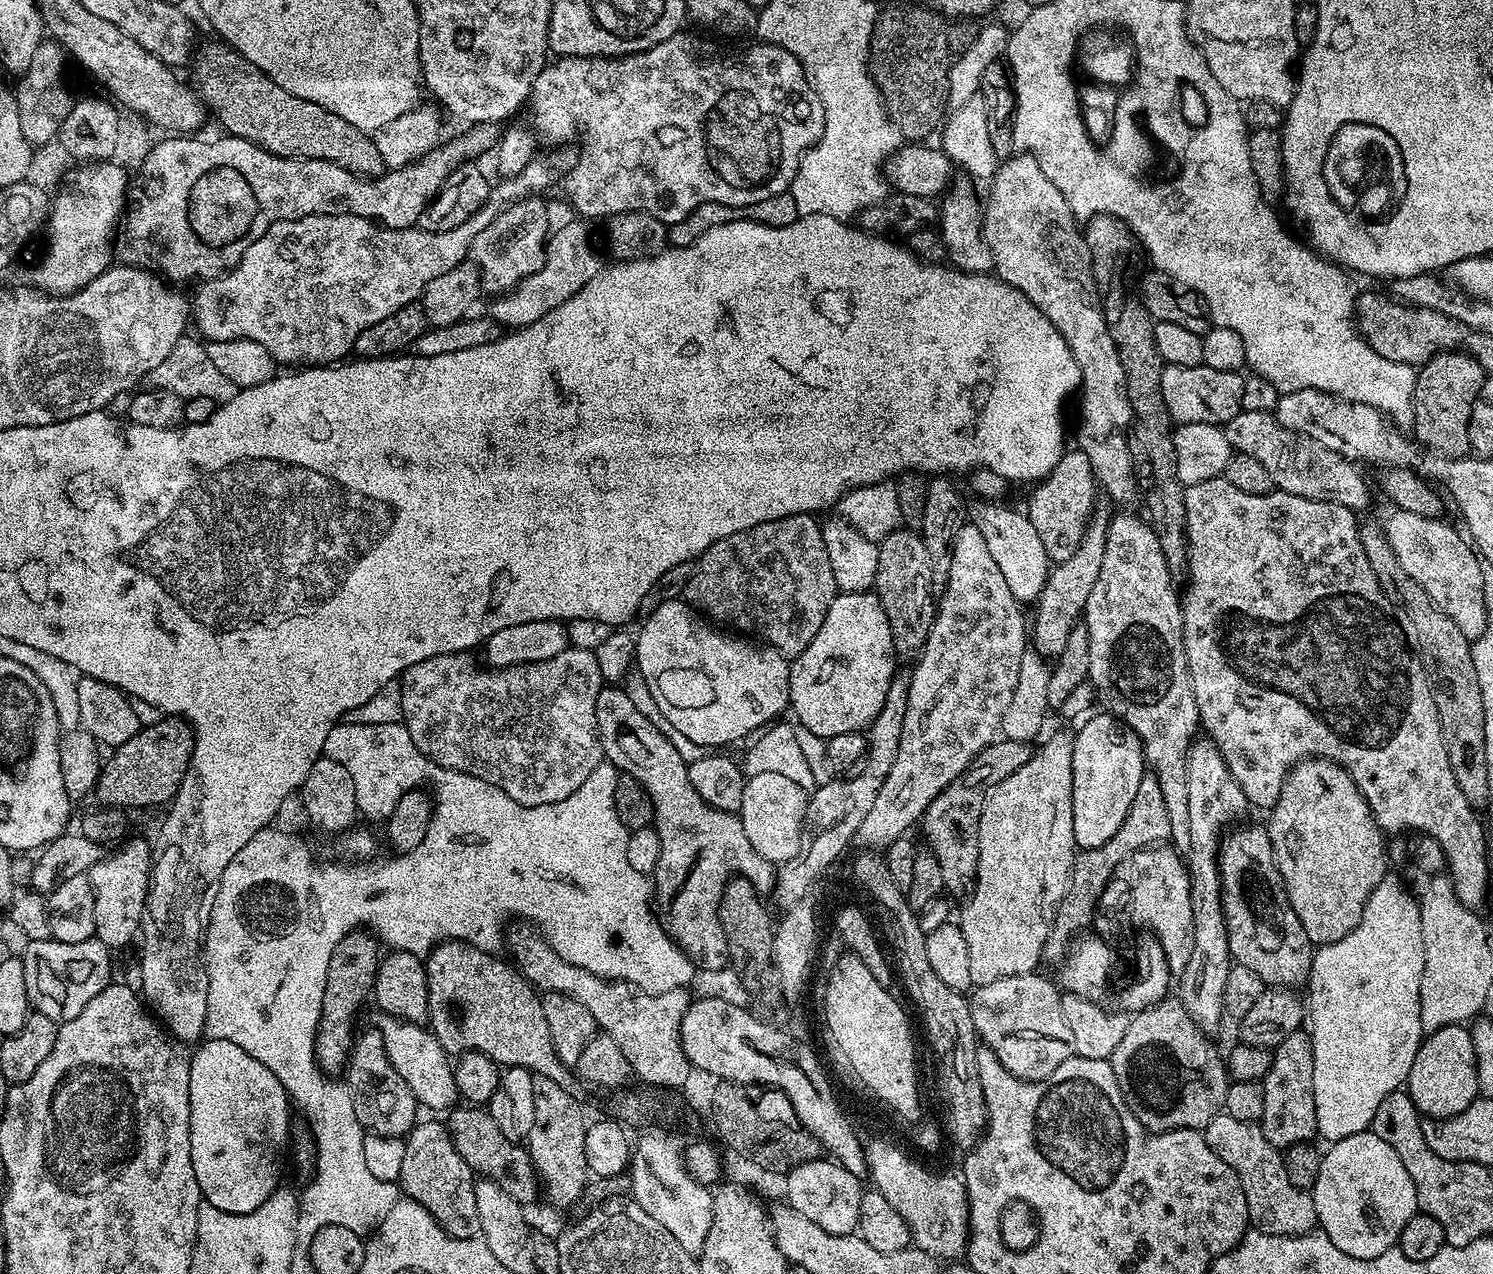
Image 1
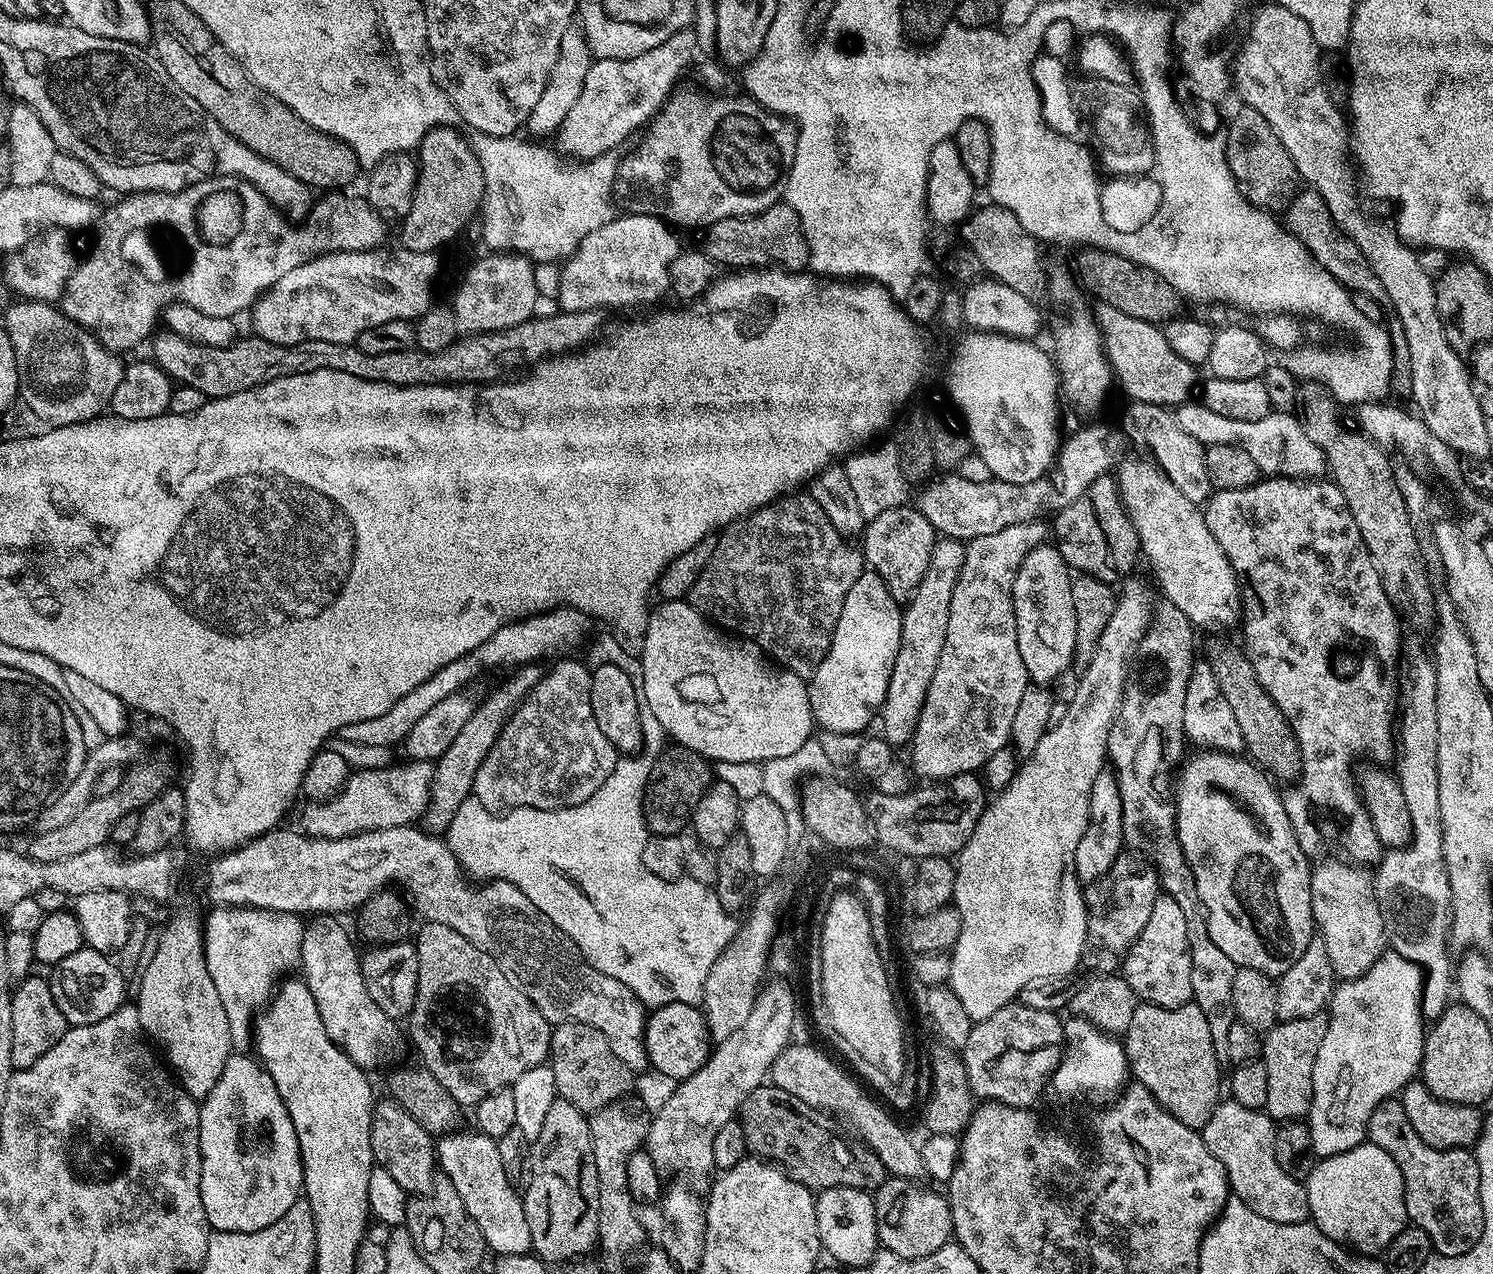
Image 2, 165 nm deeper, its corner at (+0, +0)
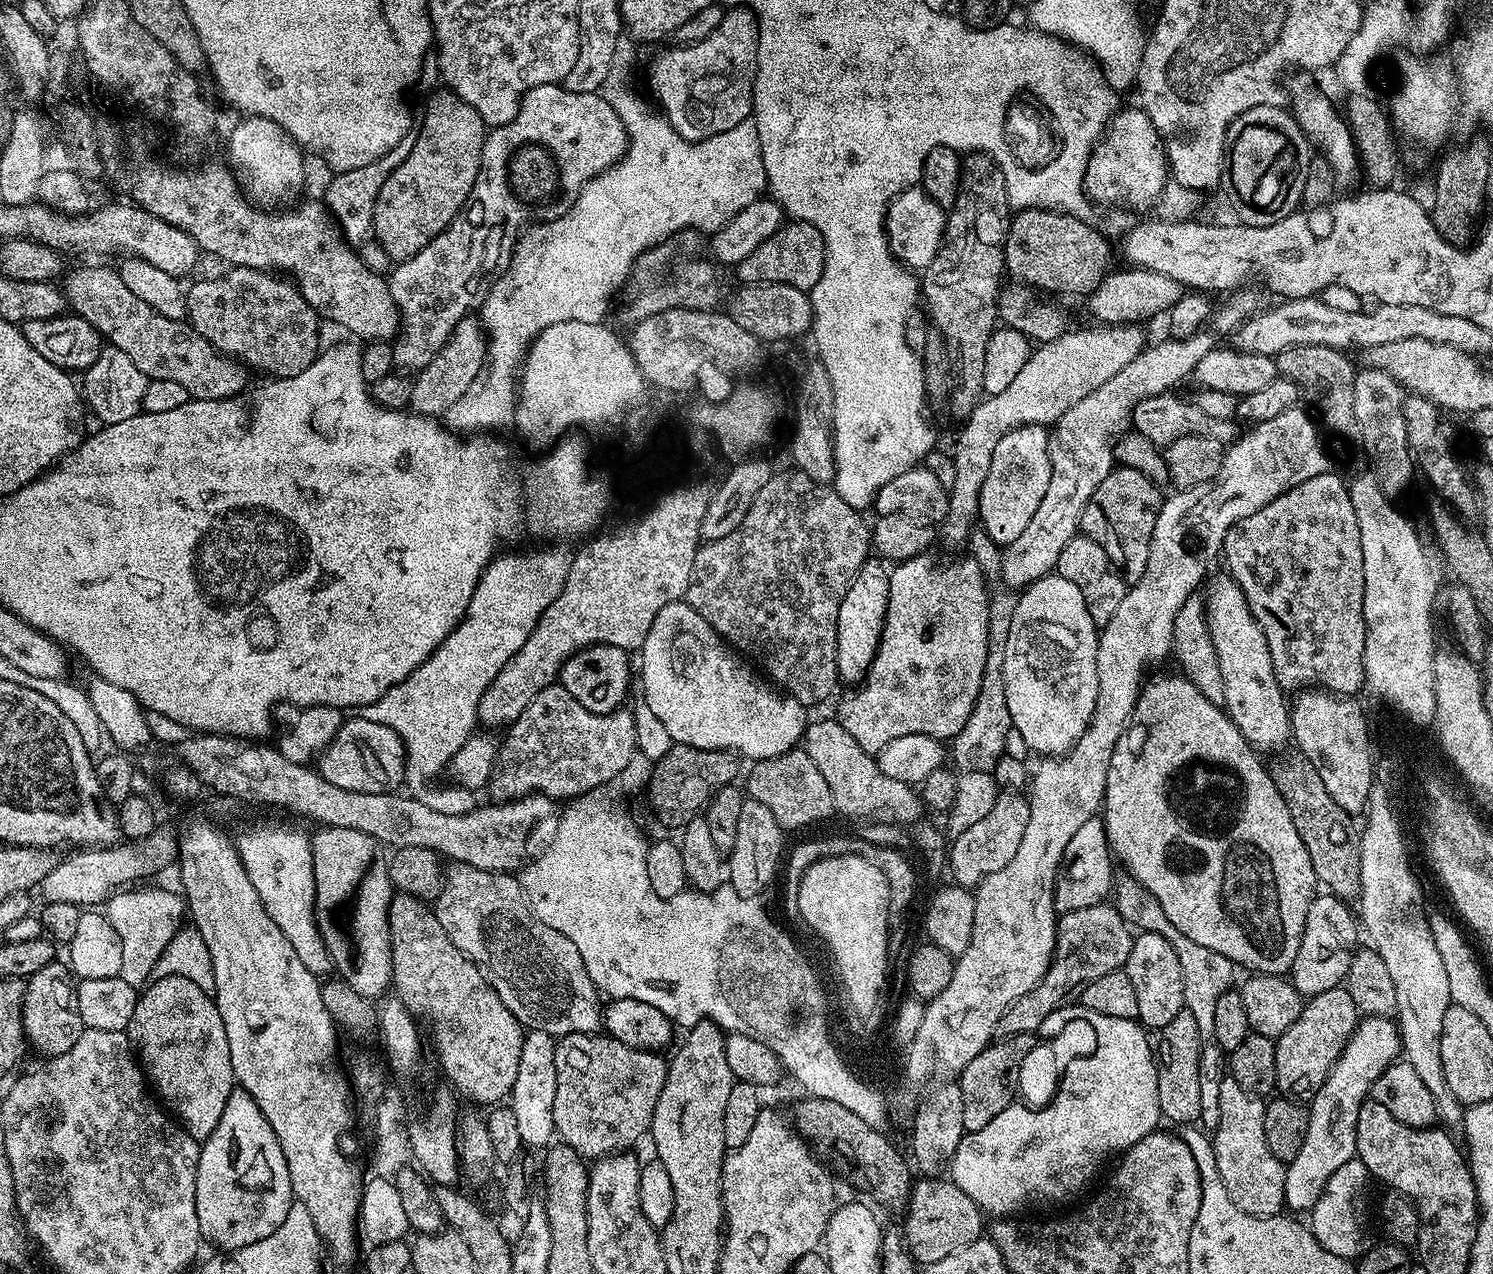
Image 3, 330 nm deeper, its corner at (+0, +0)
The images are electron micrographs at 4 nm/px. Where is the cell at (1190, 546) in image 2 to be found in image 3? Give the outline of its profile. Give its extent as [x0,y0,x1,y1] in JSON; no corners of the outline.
[1206,575,1292,754]

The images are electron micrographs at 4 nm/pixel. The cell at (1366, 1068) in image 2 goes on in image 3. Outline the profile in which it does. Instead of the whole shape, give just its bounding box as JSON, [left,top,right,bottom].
[1284,1016,1401,1213]

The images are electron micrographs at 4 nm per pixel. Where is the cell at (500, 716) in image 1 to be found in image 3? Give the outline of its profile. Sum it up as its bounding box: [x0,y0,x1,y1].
[491,682,638,802]

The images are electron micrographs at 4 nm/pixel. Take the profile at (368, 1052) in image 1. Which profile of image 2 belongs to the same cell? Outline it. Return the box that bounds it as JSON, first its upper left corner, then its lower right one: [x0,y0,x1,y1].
[370,1098,438,1197]

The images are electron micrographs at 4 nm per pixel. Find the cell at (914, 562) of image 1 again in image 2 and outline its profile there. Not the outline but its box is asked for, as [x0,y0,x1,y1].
[862,506,938,589]

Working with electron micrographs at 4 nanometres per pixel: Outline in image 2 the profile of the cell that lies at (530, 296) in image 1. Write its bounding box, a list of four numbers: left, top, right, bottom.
[559,212,682,311]

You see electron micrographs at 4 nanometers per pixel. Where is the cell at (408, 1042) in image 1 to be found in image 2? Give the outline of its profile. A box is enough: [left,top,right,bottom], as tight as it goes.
[299,914,402,1070]

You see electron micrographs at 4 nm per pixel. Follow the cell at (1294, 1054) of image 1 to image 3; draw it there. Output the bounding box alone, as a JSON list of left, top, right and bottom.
[1275,987,1362,1102]

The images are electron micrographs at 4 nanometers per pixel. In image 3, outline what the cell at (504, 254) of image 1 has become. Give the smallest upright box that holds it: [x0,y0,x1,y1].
[410,315,488,418]

